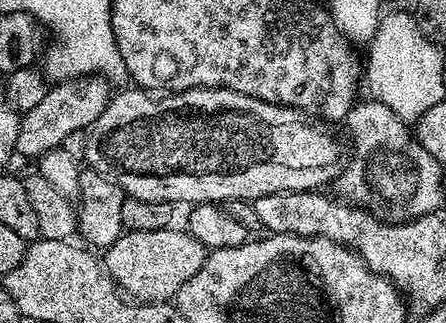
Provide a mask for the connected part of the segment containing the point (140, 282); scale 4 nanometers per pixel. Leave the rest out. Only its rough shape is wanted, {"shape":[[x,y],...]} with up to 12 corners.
{"shape":[[187,230],[124,231],[102,262],[125,296],[167,303],[202,269]]}

